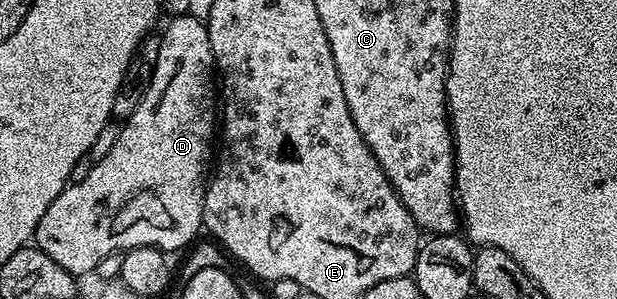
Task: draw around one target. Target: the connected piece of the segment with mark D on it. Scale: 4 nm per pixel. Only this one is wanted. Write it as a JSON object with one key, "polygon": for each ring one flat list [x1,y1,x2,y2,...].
{"polygon":[[183,16,174,18,165,27,164,33,162,32,160,50,158,51,158,63,152,68,150,87,146,91,146,95,142,95,142,103,138,103,134,115,130,115,127,121,120,125,120,133,113,136,110,151,106,151,106,155,102,155,102,159,91,166,93,169,81,181,76,179,68,184,58,195,58,199,54,199,54,203,50,203,50,207,46,207,46,215,42,215,42,219,38,223,34,238,35,248,41,249,46,255,50,255,50,259,54,259,54,263,58,263,58,267,62,267,70,274,95,274,98,263,102,263,102,259,106,259,106,255,124,253,129,249,137,249,138,247,150,247,152,245,156,249,165,251,184,248,184,250,187,250,197,240,196,232,201,232,204,224,206,178,210,173,210,162,214,157,214,138,218,133,218,93,217,90,216,93,212,90,212,77,214,81,216,60,210,47,210,35,208,34,207,24,199,17]]}

